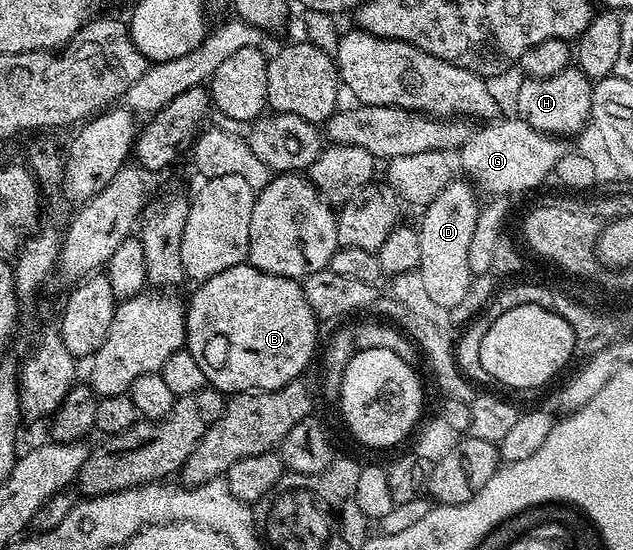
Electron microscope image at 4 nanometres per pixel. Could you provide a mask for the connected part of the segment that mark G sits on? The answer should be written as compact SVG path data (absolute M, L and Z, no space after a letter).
M520 119L513 121L494 120L486 129L470 132L467 143L461 146L459 156L461 165L465 168L464 176L478 190L486 189L489 195L512 195L511 193L525 193L528 189L537 189L545 176L552 174L560 159L567 152L566 142L547 133L540 133L535 127Z

